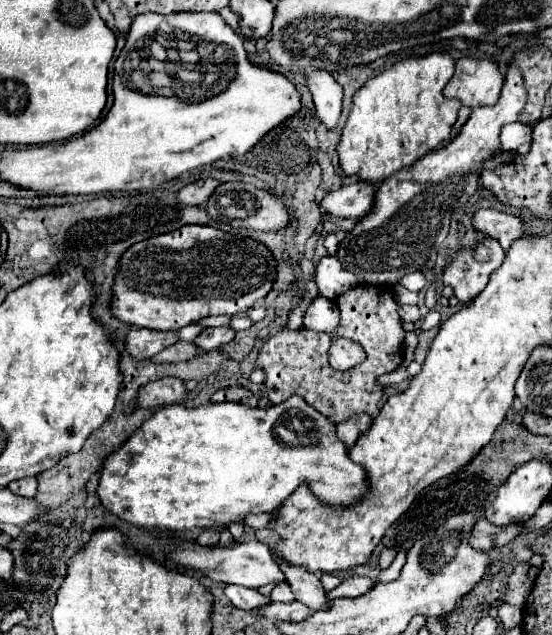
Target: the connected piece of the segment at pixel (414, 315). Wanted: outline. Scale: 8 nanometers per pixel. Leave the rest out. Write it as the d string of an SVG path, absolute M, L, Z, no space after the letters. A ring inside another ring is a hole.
M399 305L399 315L403 319L411 319L413 323L417 323L421 319L421 311L417 305Z

